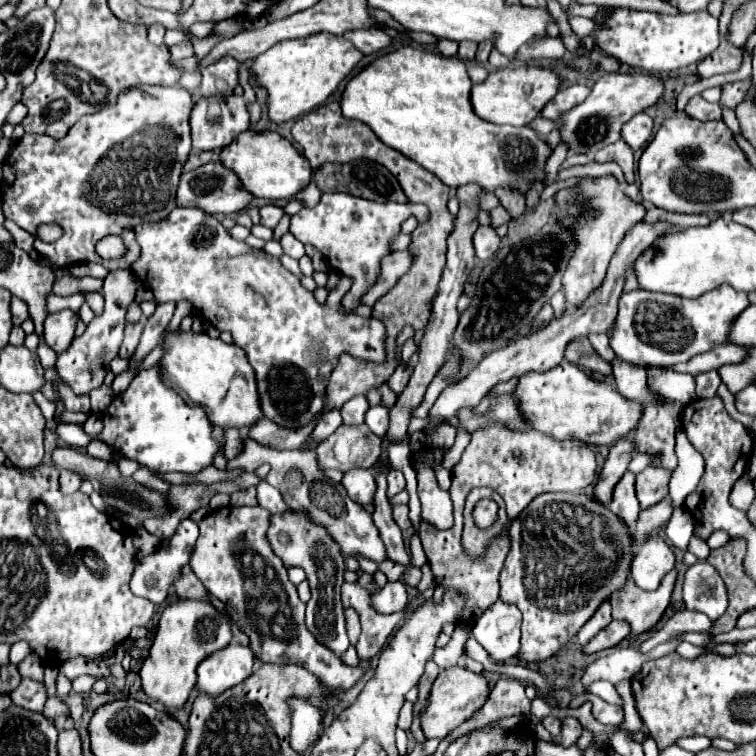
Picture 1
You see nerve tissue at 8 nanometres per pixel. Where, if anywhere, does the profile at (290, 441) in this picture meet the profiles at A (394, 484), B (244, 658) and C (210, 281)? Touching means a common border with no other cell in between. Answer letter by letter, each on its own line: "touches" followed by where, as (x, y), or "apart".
A: apart
B: apart
C: touches (287, 427)

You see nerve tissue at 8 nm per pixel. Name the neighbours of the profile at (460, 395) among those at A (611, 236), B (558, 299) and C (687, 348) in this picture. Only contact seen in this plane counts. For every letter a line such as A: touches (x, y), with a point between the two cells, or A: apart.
A: touches (607, 267)
B: touches (559, 318)
C: touches (618, 305)

